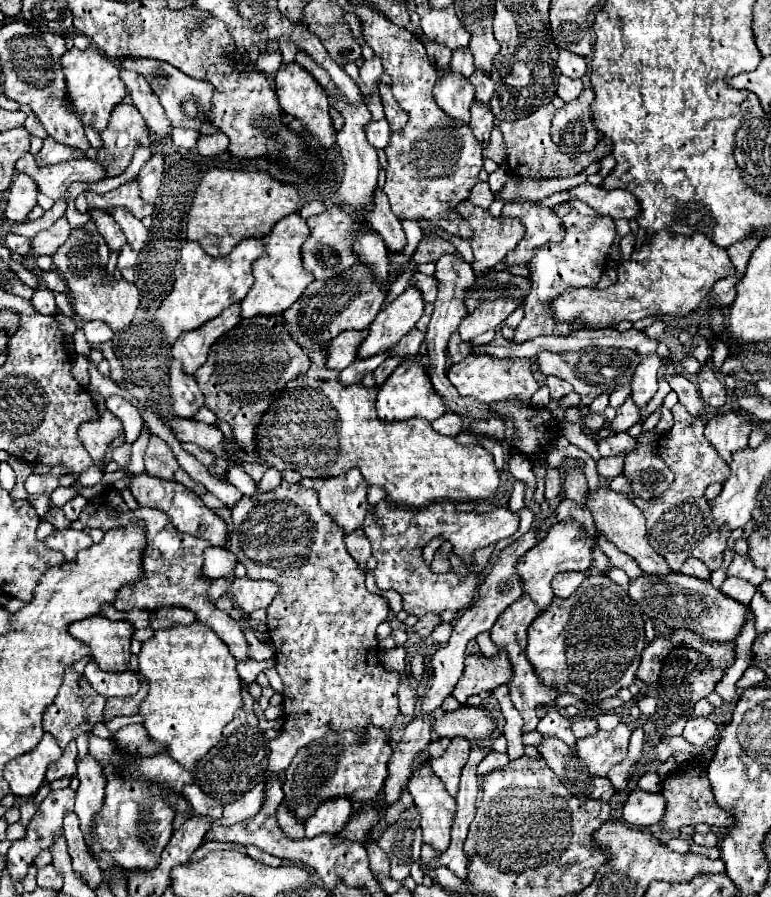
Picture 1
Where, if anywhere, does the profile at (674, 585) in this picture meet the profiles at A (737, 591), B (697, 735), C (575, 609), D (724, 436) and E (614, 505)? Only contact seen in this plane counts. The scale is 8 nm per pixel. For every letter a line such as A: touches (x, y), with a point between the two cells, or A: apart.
A: touches (732, 598)
B: apart
C: touches (636, 605)
D: apart
E: touches (657, 574)

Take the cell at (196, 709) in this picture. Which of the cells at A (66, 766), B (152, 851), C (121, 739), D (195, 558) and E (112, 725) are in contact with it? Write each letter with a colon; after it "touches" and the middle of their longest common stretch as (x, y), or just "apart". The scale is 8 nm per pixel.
A: apart
B: touches (178, 762)
C: touches (149, 739)
D: touches (219, 638)
E: touches (141, 716)

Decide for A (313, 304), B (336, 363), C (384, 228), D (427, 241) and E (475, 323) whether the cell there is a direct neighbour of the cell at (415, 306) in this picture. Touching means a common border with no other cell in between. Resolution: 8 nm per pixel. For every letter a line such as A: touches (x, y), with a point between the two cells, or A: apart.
A: touches (374, 318)
B: touches (361, 342)
C: apart
D: apart
E: apart

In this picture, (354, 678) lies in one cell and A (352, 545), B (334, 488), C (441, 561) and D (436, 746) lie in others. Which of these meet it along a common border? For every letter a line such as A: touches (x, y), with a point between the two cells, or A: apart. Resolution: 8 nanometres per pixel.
A: touches (352, 556)
B: touches (322, 508)
C: apart
D: apart

